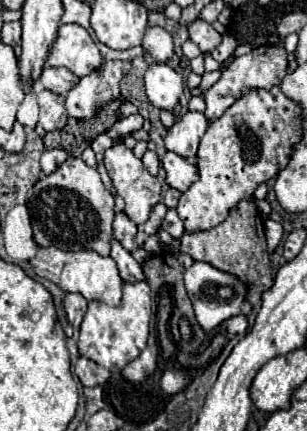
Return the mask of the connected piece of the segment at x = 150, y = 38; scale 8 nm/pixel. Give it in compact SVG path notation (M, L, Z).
M148 28L144 34L142 48L156 60L156 62L168 62L174 56L174 42L172 36L164 28Z

